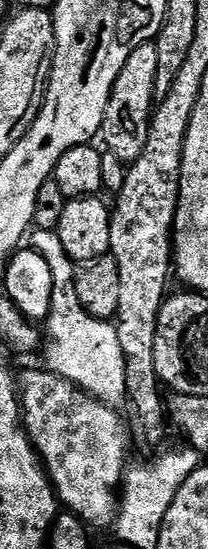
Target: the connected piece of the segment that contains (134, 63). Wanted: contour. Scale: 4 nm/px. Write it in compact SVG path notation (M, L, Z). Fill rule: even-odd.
M156 44L140 45L131 51L131 59L123 63L123 71L119 71L119 79L115 79L107 111L103 115L100 140L105 140L104 148L108 152L119 155L119 159L126 163L137 161L147 143L150 121L155 110L155 71L159 71Z

